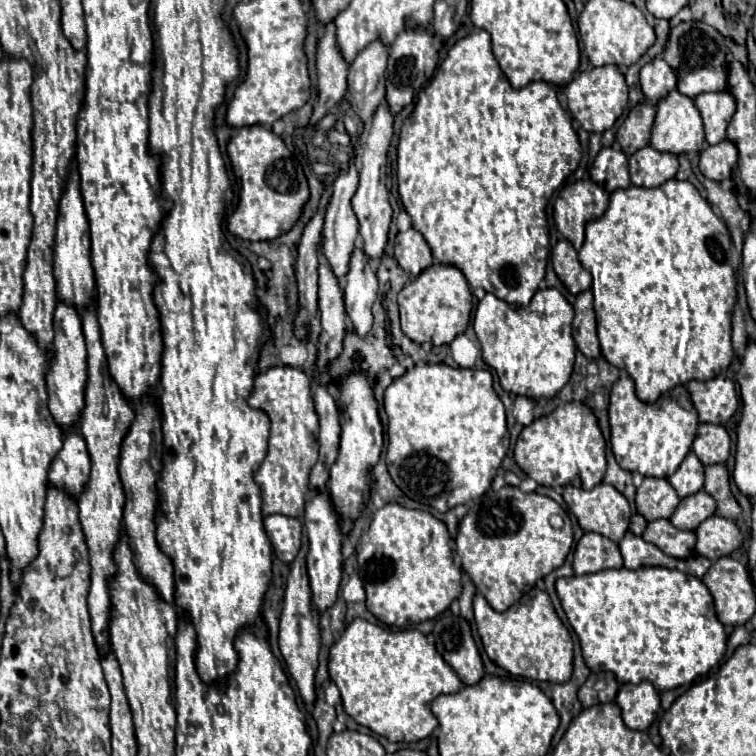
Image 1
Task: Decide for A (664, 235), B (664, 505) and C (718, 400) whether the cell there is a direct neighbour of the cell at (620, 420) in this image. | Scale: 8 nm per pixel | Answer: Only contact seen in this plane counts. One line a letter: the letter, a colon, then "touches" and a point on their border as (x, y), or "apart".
A: touches (645, 401)
B: touches (656, 477)
C: touches (692, 403)

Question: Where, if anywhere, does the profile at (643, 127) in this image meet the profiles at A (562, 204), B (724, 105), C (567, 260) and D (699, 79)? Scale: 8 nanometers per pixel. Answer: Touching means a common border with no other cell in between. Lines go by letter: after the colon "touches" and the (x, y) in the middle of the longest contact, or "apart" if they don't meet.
A: apart
B: apart
C: apart
D: apart

